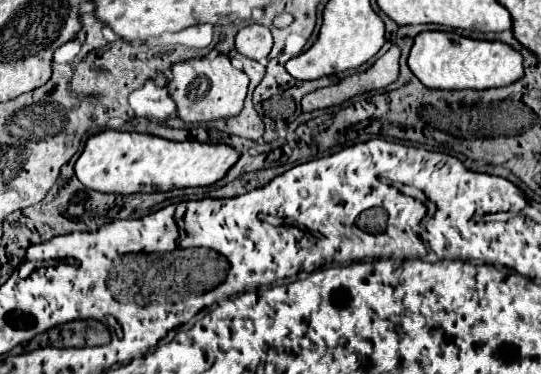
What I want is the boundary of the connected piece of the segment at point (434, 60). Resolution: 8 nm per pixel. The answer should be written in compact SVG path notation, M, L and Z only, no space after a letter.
M421 32L413 40L409 70L427 86L437 90L487 90L509 86L523 76L523 58L503 42L471 40L455 32Z

